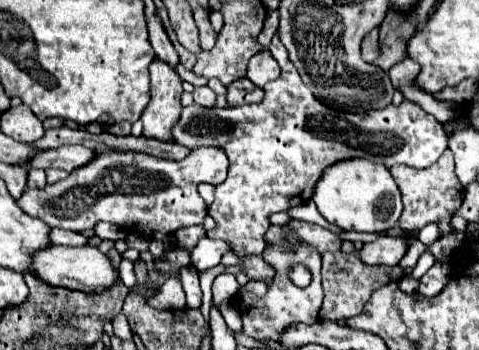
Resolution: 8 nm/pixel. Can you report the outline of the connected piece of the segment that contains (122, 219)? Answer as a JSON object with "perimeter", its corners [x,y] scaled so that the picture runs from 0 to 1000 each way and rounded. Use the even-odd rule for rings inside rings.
{"perimeter":[[[418,417],[401,429],[397,446],[384,451],[380,463],[326,451],[301,434],[280,434],[280,429],[200,429],[196,457],[184,463],[180,474],[150,486],[138,514],[96,531],[92,543],[50,543],[50,554],[38,566],[38,589],[54,611],[84,623],[109,651],[121,646],[134,657],[171,663],[171,657],[196,651],[200,634],[217,629],[259,651],[263,663],[284,663],[322,686],[342,686],[351,669],[359,669],[372,651],[426,634],[434,606],[430,606],[426,571],[409,549],[409,526],[418,520],[459,526],[472,514],[472,497],[476,497],[476,446],[463,423],[451,423],[451,417]]]}

